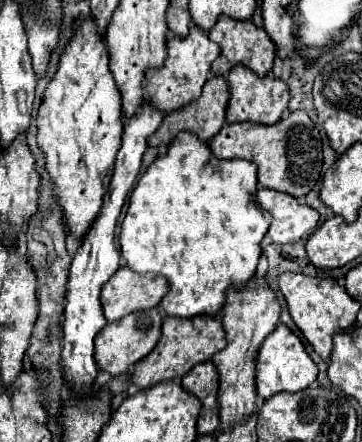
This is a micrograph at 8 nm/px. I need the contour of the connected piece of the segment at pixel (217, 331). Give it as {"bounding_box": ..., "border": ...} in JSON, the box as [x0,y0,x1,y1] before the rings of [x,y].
{"bounding_box":[128,316,226,388],"border":[[[166,316],[162,324],[162,336],[156,348],[144,356],[140,362],[134,364],[128,382],[138,388],[150,388],[158,382],[168,382],[174,378],[182,378],[192,366],[210,360],[216,352],[226,346],[224,328],[216,318],[210,316],[196,316],[196,318],[172,318]]]}

